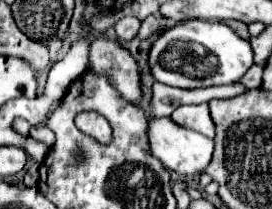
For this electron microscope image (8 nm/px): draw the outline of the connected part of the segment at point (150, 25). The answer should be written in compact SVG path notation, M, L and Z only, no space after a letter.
M147 17L143 23L141 23L141 29L139 29L139 33L137 33L137 37L139 39L147 39L147 37L151 37L151 35L157 35L157 33L161 33L161 31L165 31L165 27L167 27L169 23L167 23L167 19L163 19L163 17Z

